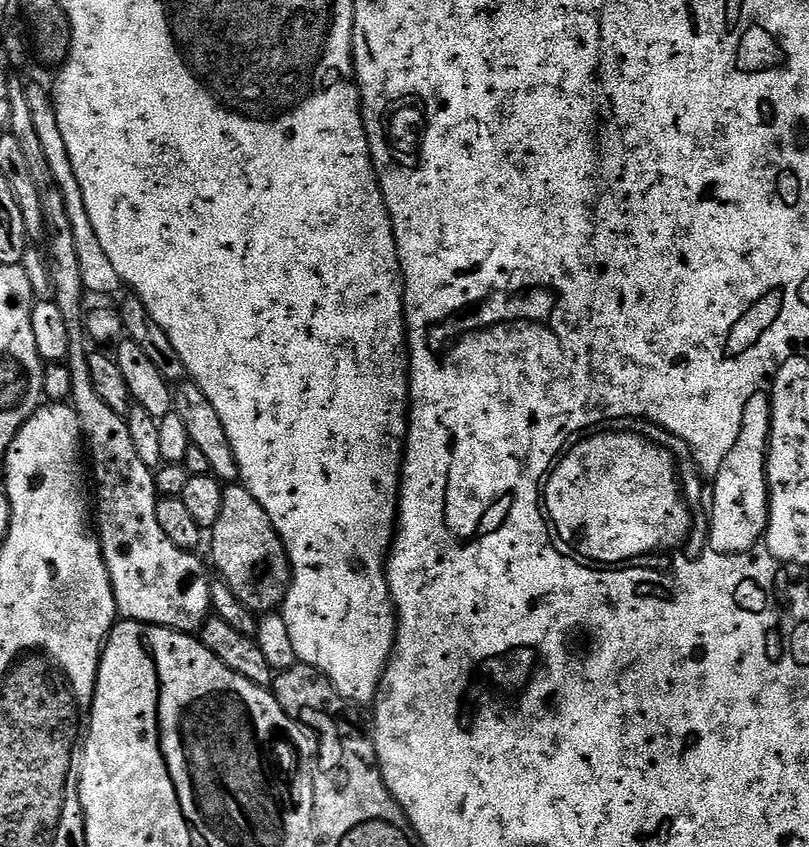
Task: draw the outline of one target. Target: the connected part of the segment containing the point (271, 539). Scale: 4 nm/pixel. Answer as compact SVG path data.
M228 486L224 489L222 498L222 512L218 514L218 522L210 529L212 536L212 564L217 568L219 579L232 591L234 598L242 602L253 614L267 614L275 612L281 607L288 593L288 586L292 582L292 566L288 562L288 555L284 549L275 526L270 522L263 506L250 495L243 486Z

